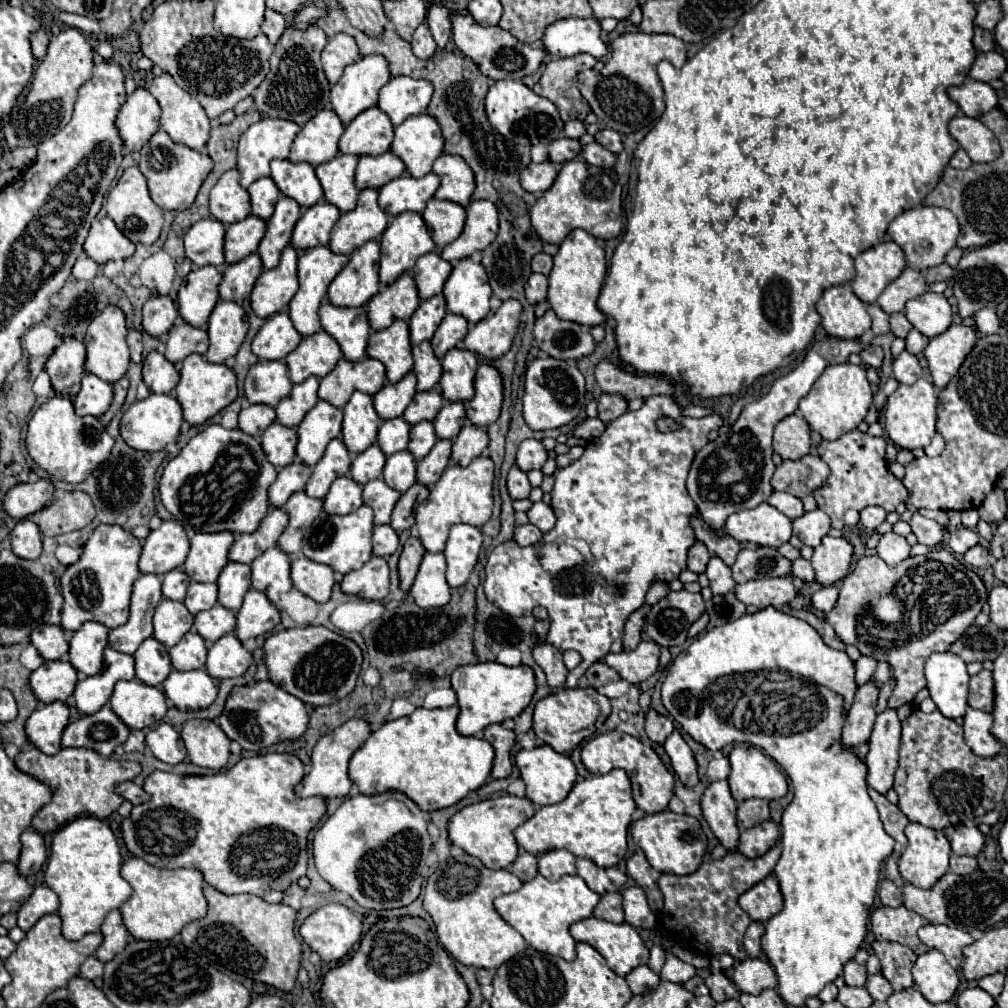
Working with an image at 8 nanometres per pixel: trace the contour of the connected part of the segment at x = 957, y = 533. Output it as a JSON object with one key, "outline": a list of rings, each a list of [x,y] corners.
{"outline":[[[965,526],[961,528],[955,528],[951,530],[951,536],[949,536],[949,548],[957,554],[965,554],[969,548],[973,548],[975,544],[979,542],[979,534],[975,530],[969,530]]]}

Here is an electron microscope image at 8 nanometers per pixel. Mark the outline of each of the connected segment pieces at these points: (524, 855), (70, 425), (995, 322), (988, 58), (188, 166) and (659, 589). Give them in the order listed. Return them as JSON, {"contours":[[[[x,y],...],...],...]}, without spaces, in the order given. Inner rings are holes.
{"contours":[[[[521,852],[517,856],[517,860],[509,866],[509,870],[515,876],[519,876],[523,882],[529,882],[529,880],[533,880],[537,876],[537,858],[533,854],[529,854],[529,852]]],[[[55,396],[41,404],[27,428],[27,450],[33,460],[47,470],[51,476],[63,482],[77,484],[89,476],[97,464],[107,460],[113,448],[113,438],[105,432],[99,418],[95,416],[79,416],[73,408],[73,402],[63,396]]],[[[983,308],[975,315],[978,330],[986,335],[998,334],[1000,332],[999,318],[992,308]]],[[[979,52],[973,66],[971,66],[969,78],[979,80],[979,82],[991,82],[991,80],[1001,78],[1005,74],[1005,70],[1007,70],[1007,60],[1003,58],[1003,54]]],[[[157,130],[153,138],[149,140],[149,144],[141,148],[139,170],[147,178],[147,186],[149,186],[149,194],[153,202],[163,210],[183,212],[191,208],[211,168],[213,168],[213,160],[207,154],[197,152],[185,144],[175,144],[163,130]]],[[[655,580],[655,582],[651,584],[651,588],[647,590],[647,596],[645,596],[645,602],[647,602],[649,606],[657,604],[657,600],[661,600],[661,598],[663,598],[663,596],[667,594],[667,590],[669,590],[667,582],[663,582],[663,580]]]]}

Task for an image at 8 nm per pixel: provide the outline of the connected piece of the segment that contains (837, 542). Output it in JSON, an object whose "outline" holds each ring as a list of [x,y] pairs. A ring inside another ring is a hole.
{"outline":[[[825,536],[823,542],[815,548],[815,554],[811,558],[815,580],[821,586],[837,584],[849,574],[851,562],[853,562],[853,544],[843,536],[839,538]]]}

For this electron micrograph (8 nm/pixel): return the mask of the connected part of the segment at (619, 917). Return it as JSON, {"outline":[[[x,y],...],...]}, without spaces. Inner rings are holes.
{"outline":[[[611,892],[611,894],[605,894],[601,898],[601,902],[597,904],[595,912],[593,912],[595,918],[601,918],[601,920],[607,920],[607,922],[625,922],[625,916],[623,916],[623,908],[621,908],[621,894],[619,892]]]}

